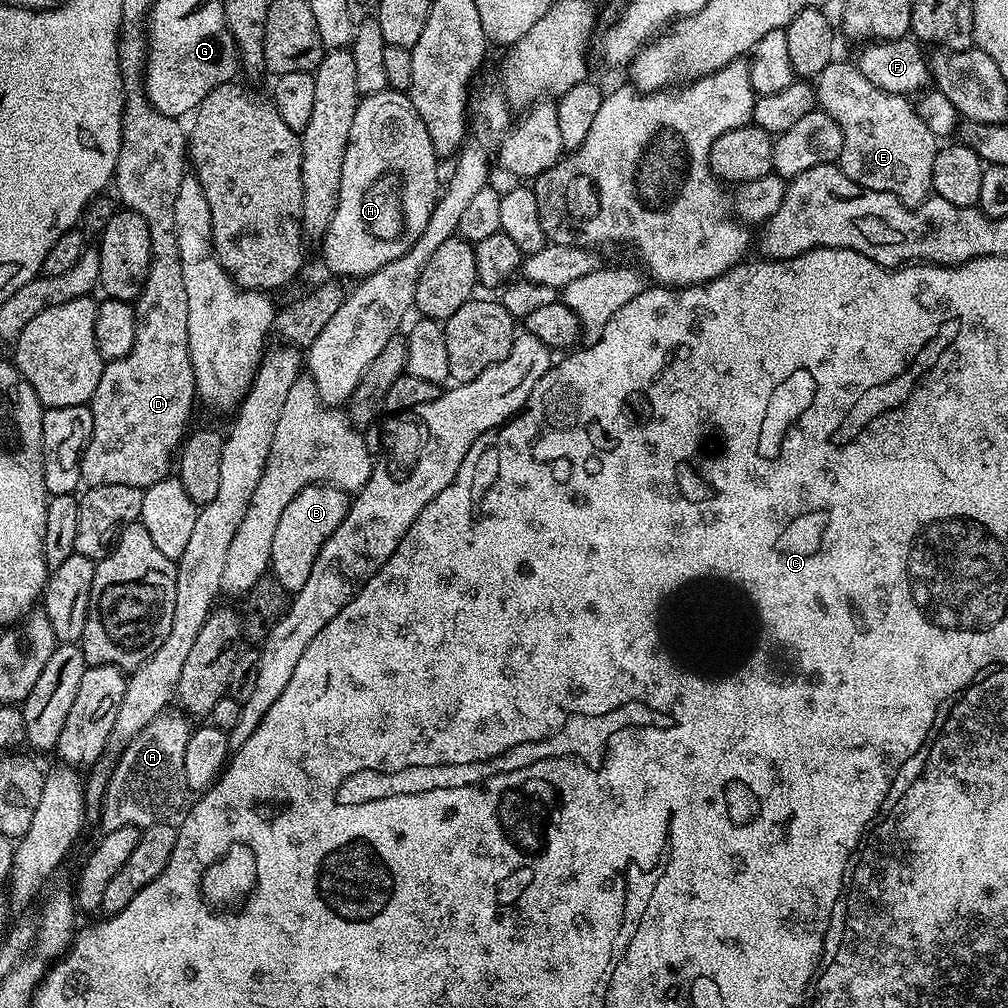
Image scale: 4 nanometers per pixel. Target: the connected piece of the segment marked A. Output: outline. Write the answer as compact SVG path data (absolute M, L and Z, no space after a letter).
M168 710L156 716L146 730L138 733L129 744L123 745L124 757L117 762L112 777L107 777L104 796L98 805L104 832L122 830L122 826L143 830L151 824L171 821L172 815L180 807L185 807L184 799L190 796L190 789L186 782L184 758L193 725L187 715L173 712Z

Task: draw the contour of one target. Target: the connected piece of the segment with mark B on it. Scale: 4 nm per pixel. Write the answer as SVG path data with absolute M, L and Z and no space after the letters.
M311 484L298 494L294 494L290 506L282 510L282 518L278 518L278 527L274 529L274 546L272 547L271 575L289 592L295 594L306 586L306 578L310 578L310 570L314 570L314 562L322 550L322 546L342 526L348 513L349 493L343 492L334 484Z

